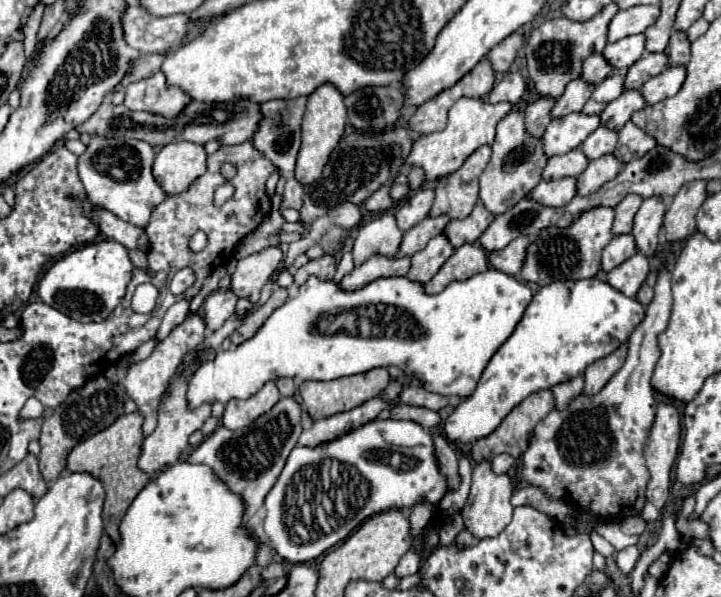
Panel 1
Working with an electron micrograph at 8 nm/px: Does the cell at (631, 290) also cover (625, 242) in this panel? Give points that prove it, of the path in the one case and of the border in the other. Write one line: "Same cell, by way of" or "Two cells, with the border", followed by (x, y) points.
Two cells, with the border (605, 275), (608, 272), (611, 272), (614, 268), (620, 266), (622, 262), (626, 262), (626, 260), (629, 260), (634, 254), (637, 254), (639, 251)

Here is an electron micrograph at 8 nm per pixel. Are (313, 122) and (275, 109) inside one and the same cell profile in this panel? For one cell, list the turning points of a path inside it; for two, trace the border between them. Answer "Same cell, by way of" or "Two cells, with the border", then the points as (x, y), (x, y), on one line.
Two cells, with the border (305, 187), (295, 179), (294, 170), (301, 146), (301, 125), (307, 106), (307, 97)

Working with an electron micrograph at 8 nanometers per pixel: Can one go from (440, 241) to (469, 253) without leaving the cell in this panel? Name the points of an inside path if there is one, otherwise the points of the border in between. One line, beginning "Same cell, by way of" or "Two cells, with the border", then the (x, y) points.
Two cells, with the border (423, 285), (438, 273), (438, 270), (452, 256), (455, 249)

